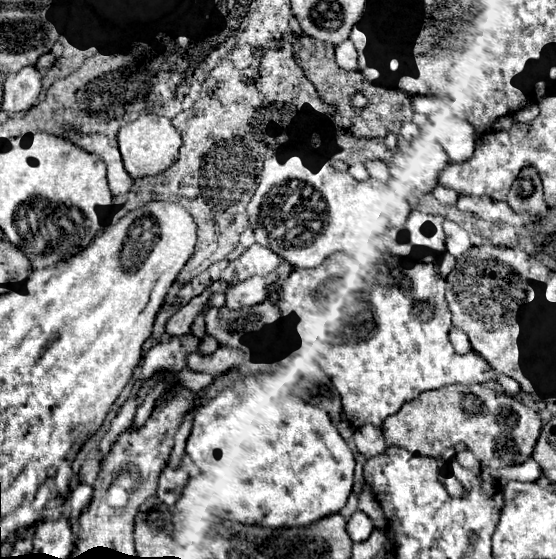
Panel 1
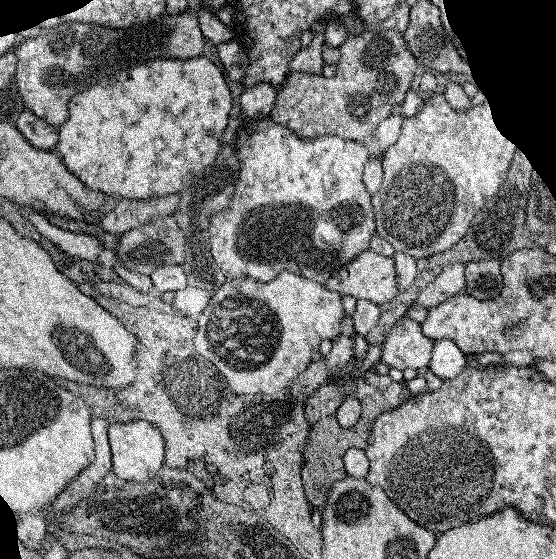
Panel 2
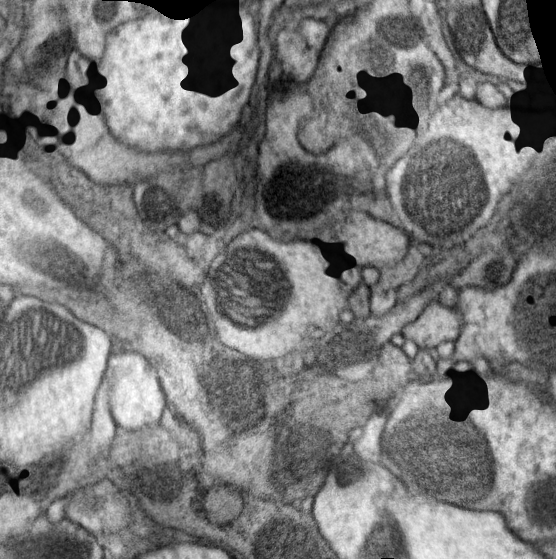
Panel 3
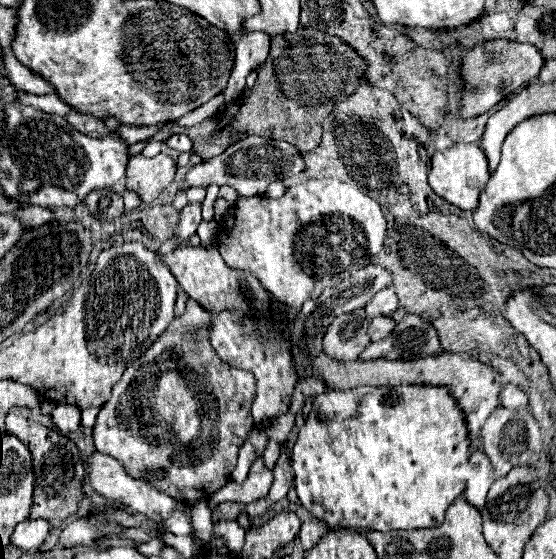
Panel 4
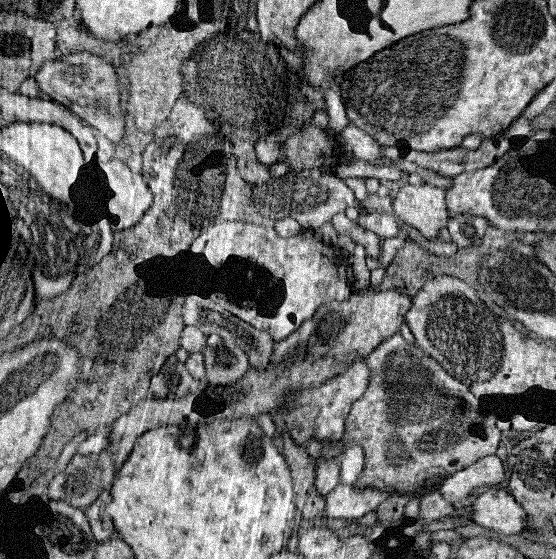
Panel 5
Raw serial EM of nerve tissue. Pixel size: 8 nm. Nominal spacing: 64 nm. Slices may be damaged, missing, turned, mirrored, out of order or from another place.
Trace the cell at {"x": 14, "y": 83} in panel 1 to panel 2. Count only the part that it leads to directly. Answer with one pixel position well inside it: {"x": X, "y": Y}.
{"x": 29, "y": 437}

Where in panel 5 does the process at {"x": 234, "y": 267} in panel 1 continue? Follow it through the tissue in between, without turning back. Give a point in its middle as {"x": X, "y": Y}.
{"x": 191, "y": 339}

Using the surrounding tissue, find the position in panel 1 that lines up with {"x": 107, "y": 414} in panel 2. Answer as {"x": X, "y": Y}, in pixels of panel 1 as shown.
{"x": 133, "y": 188}

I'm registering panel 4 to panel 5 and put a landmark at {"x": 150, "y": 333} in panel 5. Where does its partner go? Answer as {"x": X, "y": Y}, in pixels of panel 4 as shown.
{"x": 438, "y": 294}

